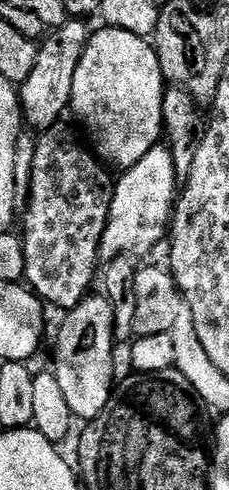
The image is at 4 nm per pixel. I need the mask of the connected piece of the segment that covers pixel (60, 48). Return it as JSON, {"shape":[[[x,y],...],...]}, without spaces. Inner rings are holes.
{"shape":[[[68,20],[64,22],[52,35],[49,33],[43,39],[36,55],[34,72],[18,90],[18,102],[22,107],[22,118],[25,123],[33,126],[31,129],[36,132],[48,130],[53,124],[65,117],[66,111],[72,104],[72,93],[74,92],[74,72],[78,72],[78,64],[88,47],[90,29],[87,21]],[[25,118],[25,119],[24,119]],[[36,129],[36,130],[35,130]]]}

